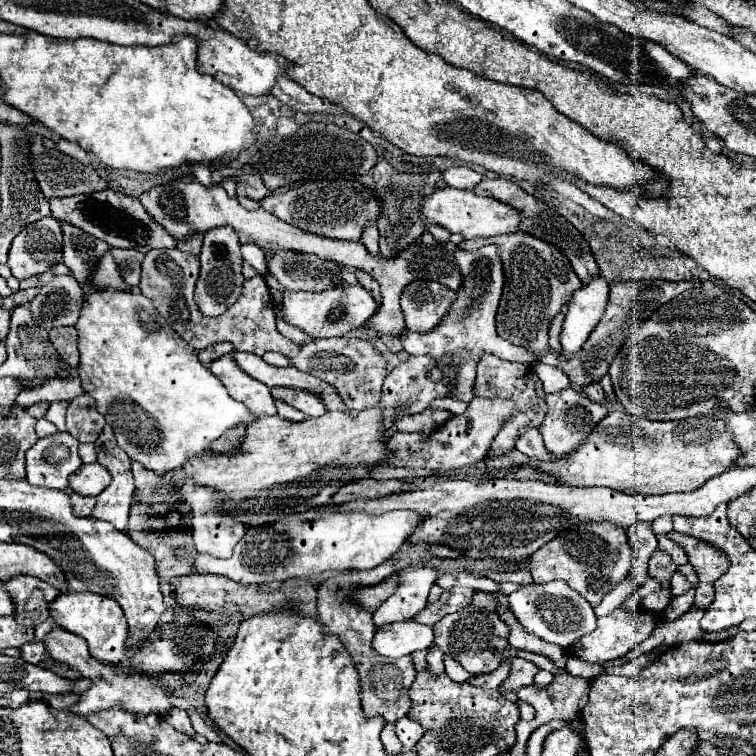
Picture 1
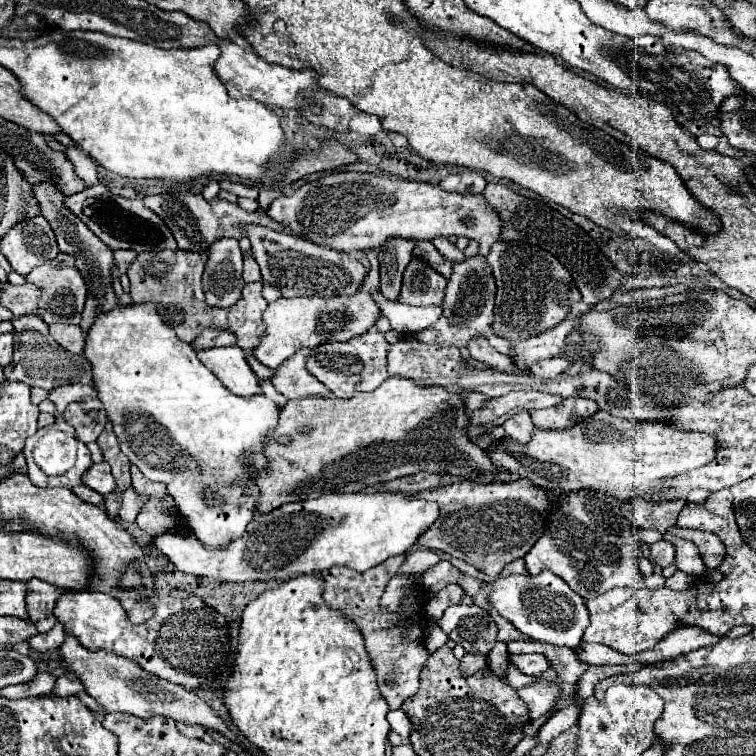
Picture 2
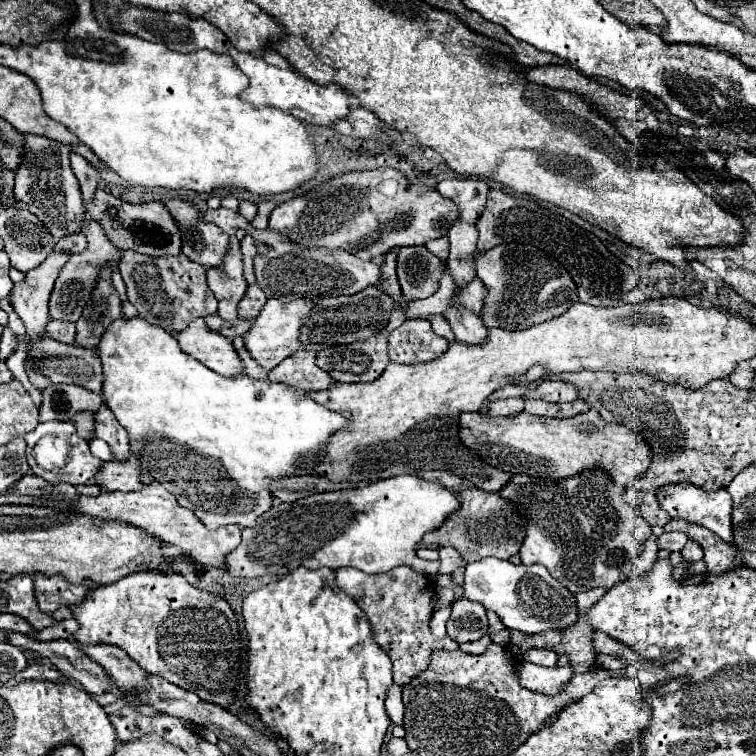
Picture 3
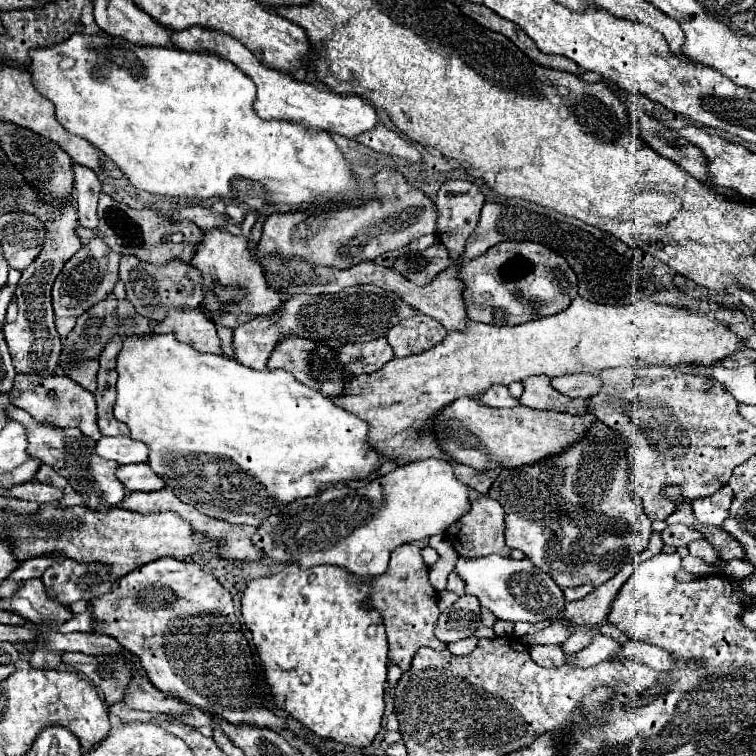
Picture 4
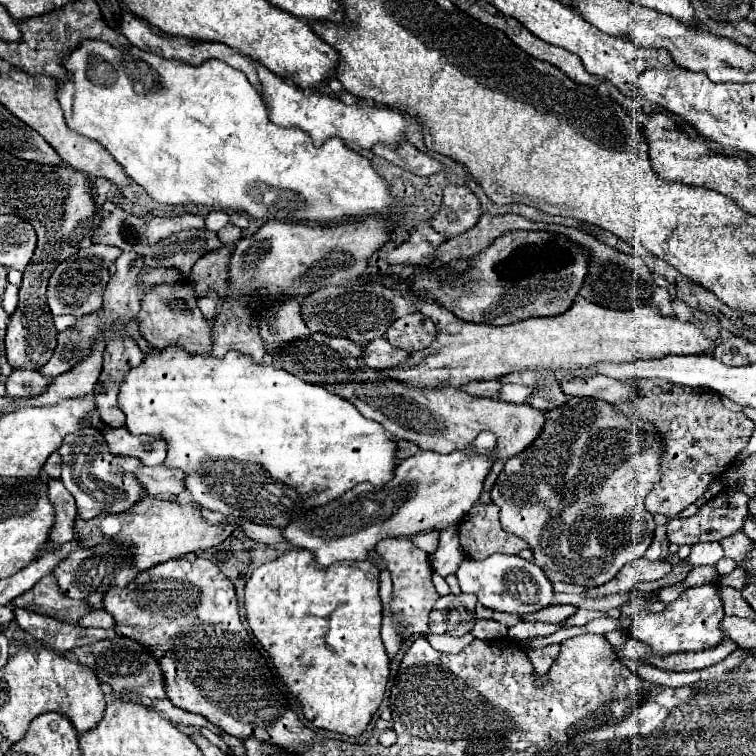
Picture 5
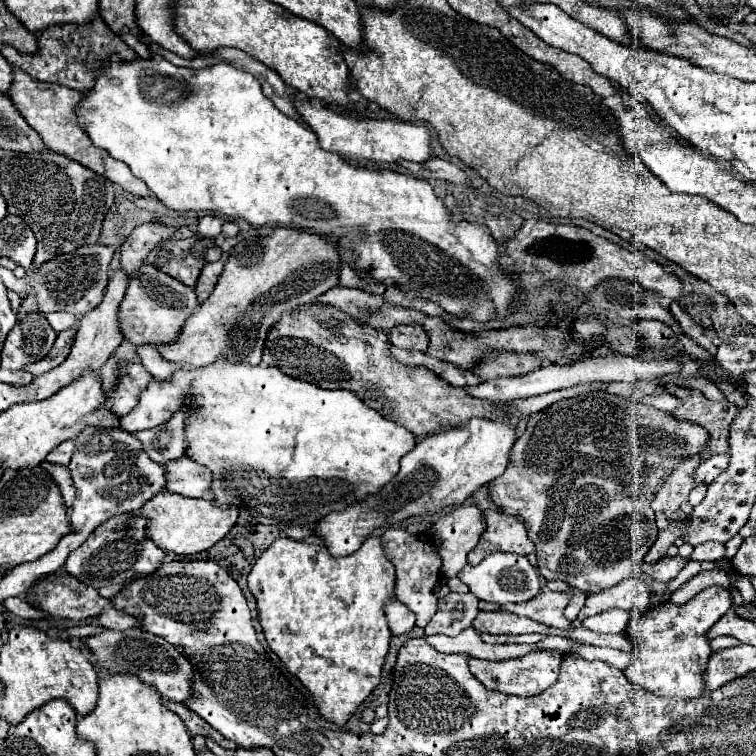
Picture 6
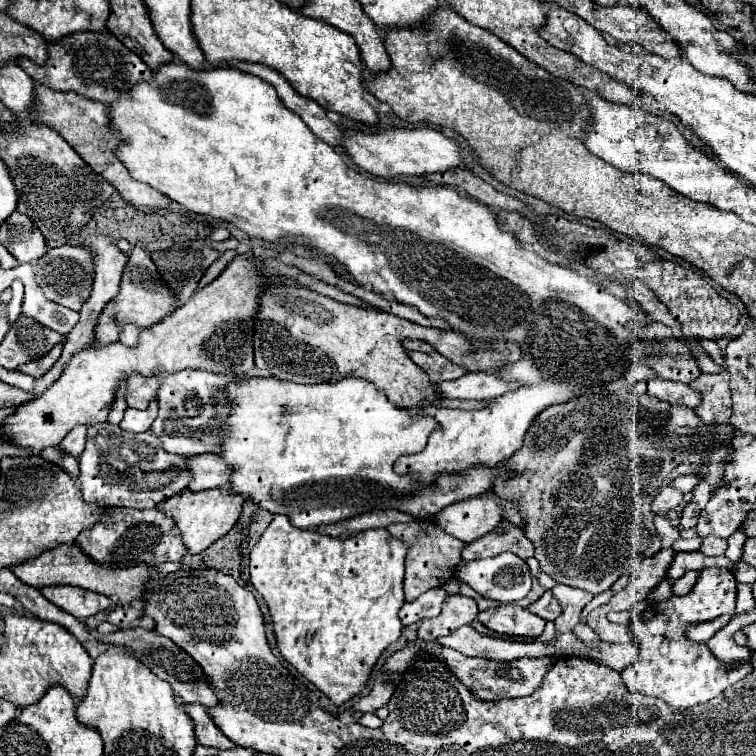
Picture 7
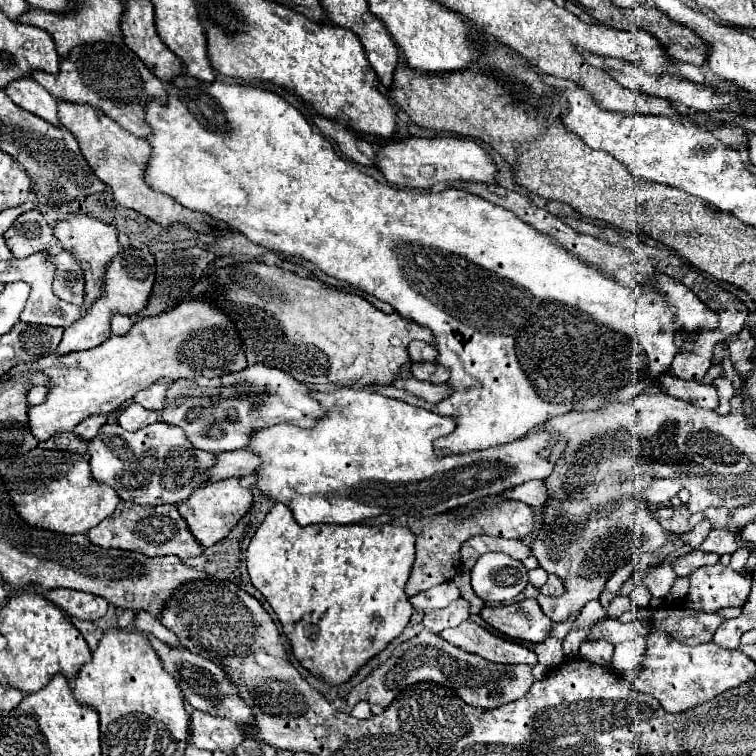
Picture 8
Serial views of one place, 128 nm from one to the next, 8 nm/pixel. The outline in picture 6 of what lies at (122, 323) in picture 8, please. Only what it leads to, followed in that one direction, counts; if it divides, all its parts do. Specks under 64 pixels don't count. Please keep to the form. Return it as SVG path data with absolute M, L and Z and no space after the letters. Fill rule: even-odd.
M138 346L138 354L142 358L142 364L144 368L158 380L164 380L164 378L170 378L172 372L178 368L174 362L166 362L156 348L152 346ZM180 412L164 426L134 434L142 442L142 450L156 464L184 456L184 418L184 412Z

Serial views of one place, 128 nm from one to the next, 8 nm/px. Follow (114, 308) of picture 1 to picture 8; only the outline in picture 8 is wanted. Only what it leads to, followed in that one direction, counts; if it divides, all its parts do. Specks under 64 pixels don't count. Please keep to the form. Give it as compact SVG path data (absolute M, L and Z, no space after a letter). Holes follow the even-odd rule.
M336 388L332 392L310 390L310 396L320 402L324 408L324 416L318 420L314 428L298 428L294 424L276 424L268 428L260 428L250 436L250 444L246 446L252 454L260 458L260 466L256 468L256 488L262 496L272 498L274 502L286 504L294 520L300 526L308 524L356 524L372 516L392 514L392 516L432 516L454 510L456 506L464 506L472 500L500 494L506 488L518 486L528 480L542 480L552 474L552 466L556 456L564 450L564 442L556 442L548 460L540 458L540 450L550 444L550 436L546 430L536 430L524 436L522 440L470 452L458 456L436 456L432 448L432 440L438 436L446 436L454 430L454 418L438 416L436 412L386 398L378 392L370 390L354 390L354 388ZM132 402L132 404L122 412L118 424L120 424L124 430L128 430L128 432L136 432L136 430L140 430L140 428L144 428L144 426L148 426L148 424L154 424L156 420L158 420L158 414L156 414L156 412L146 410L146 408L142 408L140 404L134 404L134 402Z

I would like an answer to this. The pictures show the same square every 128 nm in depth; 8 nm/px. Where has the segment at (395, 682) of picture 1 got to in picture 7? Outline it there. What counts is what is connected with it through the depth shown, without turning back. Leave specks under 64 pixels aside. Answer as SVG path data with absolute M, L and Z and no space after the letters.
M422 520L422 522L410 522L410 524L390 524L386 528L394 538L402 540L408 548L406 554L406 574L404 574L404 598L408 602L414 602L418 596L422 596L426 590L444 586L448 580L454 578L456 566L462 562L462 542L444 534L434 522Z

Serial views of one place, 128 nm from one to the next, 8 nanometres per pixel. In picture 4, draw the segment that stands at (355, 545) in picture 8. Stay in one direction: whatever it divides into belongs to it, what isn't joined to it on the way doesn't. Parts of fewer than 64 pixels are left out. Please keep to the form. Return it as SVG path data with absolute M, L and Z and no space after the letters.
M290 564L274 576L252 580L242 598L242 616L252 632L274 704L318 738L354 748L366 748L374 742L384 716L388 644L380 614L362 602L368 598L368 590L366 582L352 580L344 568L300 568L298 564Z

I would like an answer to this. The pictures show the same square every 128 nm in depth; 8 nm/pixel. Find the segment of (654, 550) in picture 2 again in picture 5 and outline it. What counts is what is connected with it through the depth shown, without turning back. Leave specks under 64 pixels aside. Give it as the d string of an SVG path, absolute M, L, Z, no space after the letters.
M726 488L726 492L720 492L718 496L714 496L710 502L706 502L704 506L700 506L698 514L690 516L690 518L672 518L666 524L668 530L668 540L682 546L694 546L698 542L712 542L712 540L720 540L726 536L732 536L734 532L738 532L744 526L744 518L746 518L746 504L748 498L742 490L732 490Z

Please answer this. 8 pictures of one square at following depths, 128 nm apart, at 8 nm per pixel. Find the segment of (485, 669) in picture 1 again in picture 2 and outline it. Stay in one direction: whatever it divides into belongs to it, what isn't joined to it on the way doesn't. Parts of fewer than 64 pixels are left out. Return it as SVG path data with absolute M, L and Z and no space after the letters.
M476 604L450 606L438 620L438 626L470 654L488 656L496 644L496 622Z

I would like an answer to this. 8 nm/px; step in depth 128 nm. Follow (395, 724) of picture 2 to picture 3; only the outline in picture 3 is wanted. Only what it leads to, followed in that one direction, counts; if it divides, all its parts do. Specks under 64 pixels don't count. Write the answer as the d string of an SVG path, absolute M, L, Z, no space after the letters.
M396 684L390 686L388 698L386 698L386 714L392 720L392 724L402 724L402 720L404 720L404 706L402 706L402 698L400 698L400 688Z

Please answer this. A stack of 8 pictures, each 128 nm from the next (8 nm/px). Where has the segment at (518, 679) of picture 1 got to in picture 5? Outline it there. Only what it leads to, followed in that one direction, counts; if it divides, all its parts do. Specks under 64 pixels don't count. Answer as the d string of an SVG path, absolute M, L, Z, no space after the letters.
M552 644L552 646L540 648L540 650L528 650L528 658L532 660L534 670L536 670L538 676L548 674L548 670L550 670L550 666L554 664L558 652L560 652L560 644Z

